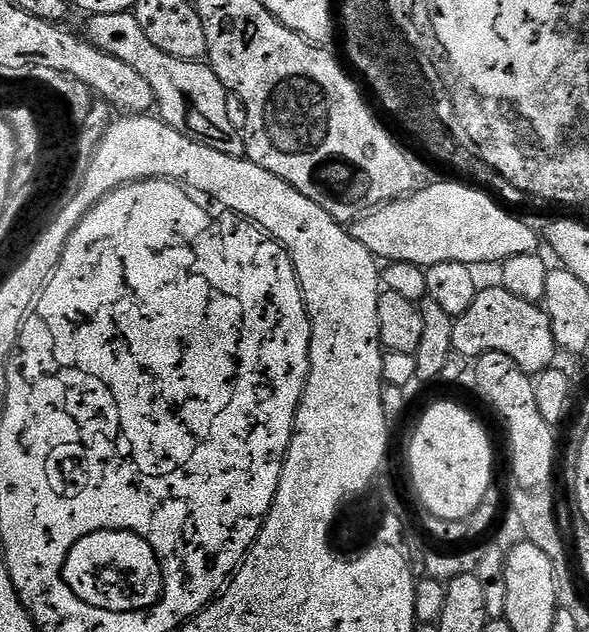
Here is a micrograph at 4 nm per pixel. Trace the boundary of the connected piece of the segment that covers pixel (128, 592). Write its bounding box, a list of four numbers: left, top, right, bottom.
[67,533,159,615]

